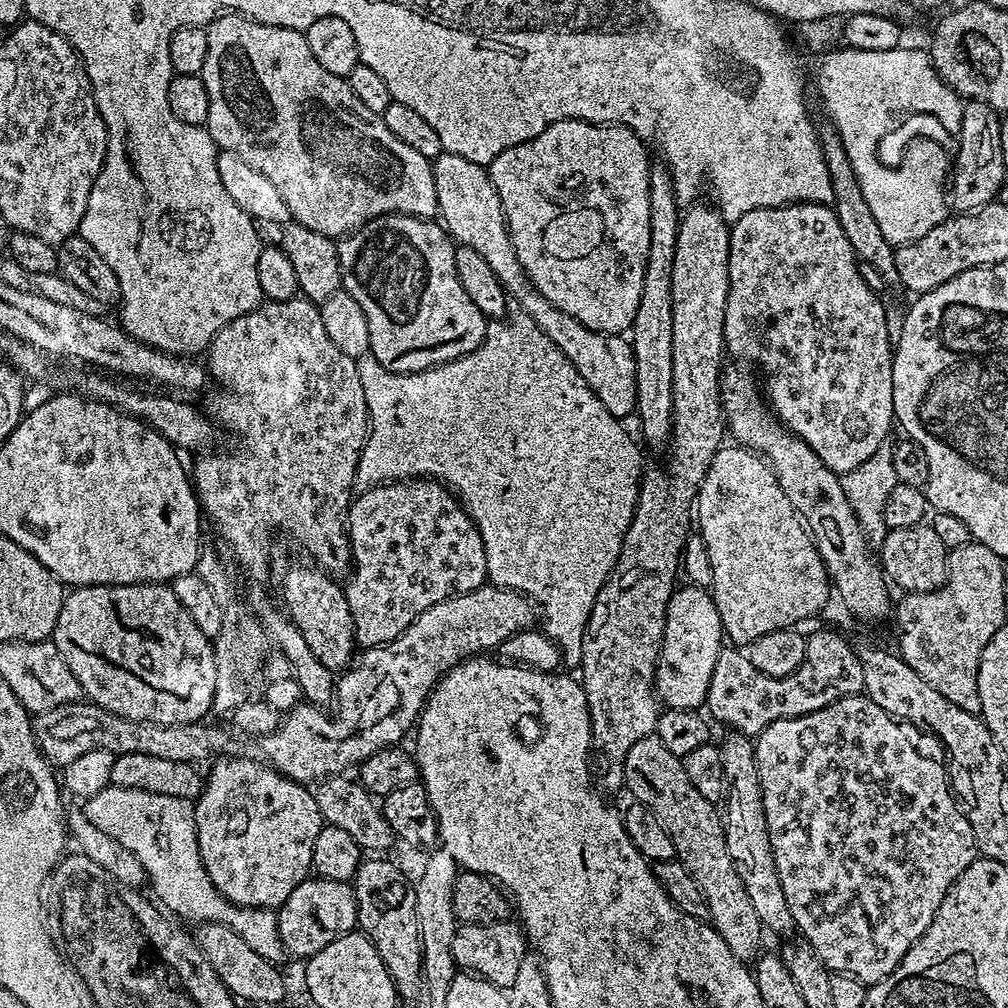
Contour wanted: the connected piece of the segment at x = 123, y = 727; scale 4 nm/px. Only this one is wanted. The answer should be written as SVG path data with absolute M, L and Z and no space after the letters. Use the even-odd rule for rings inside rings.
M91 702L63 704L54 710L39 713L32 721L32 732L40 753L53 766L74 762L86 750L110 750L117 757L124 754L150 754L151 757L170 758L171 761L199 765L199 760L211 761L219 757L220 732L209 722L195 724L155 724L122 718L110 710Z

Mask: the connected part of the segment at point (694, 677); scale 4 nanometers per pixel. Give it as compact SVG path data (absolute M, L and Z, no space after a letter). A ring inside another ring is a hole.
M689 583L677 587L668 603L664 640L660 643L660 665L656 669L656 694L659 703L670 708L699 709L708 699L710 674L714 674L714 662L718 662L718 654L725 640L724 627L718 618L718 606L712 601L711 591Z

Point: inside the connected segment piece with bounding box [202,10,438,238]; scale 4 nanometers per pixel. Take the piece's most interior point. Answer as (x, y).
(332, 159)

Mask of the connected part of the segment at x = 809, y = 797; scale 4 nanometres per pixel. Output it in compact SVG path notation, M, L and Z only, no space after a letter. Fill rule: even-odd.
M867 695L847 696L838 702L834 702L830 706L826 706L822 710L814 710L814 714L806 714L798 718L782 718L778 722L770 722L770 726L766 726L766 730L762 730L760 735L755 737L756 745L756 765L758 766L758 778L762 786L762 803L766 810L766 826L770 834L770 846L774 854L774 866L778 870L778 882L782 882L782 894L786 894L786 906L790 906L790 914L796 923L796 932L801 936L803 943L808 944L818 954L818 958L822 958L822 962L828 967L829 973L844 972L848 976L856 976L865 986L877 984L879 980L885 980L887 976L902 962L902 958L914 946L914 942L918 942L918 938L922 938L922 934L930 926L930 922L934 918L934 914L938 910L938 906L942 906L942 898L946 898L948 888L956 879L958 874L962 874L962 870L966 870L966 866L970 866L970 862L978 859L978 849L976 847L976 835L970 826L970 822L965 818L961 805L958 803L948 779L948 773L945 765L940 764L936 760L931 760L928 756L923 756L918 749L912 745L912 740L907 736L905 725L896 717L891 716L886 710L882 710L882 706L878 706L869 700Z

